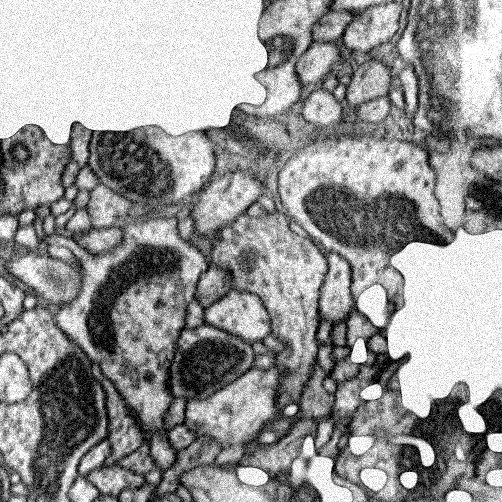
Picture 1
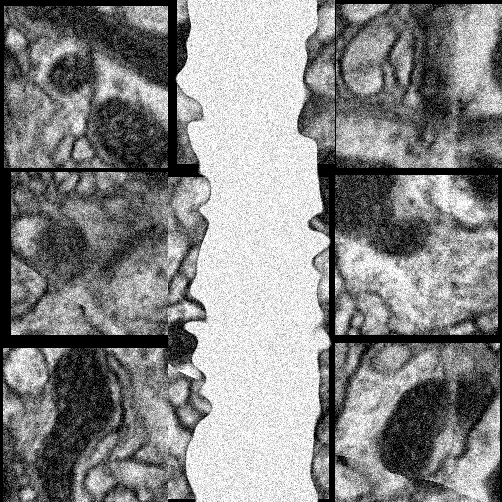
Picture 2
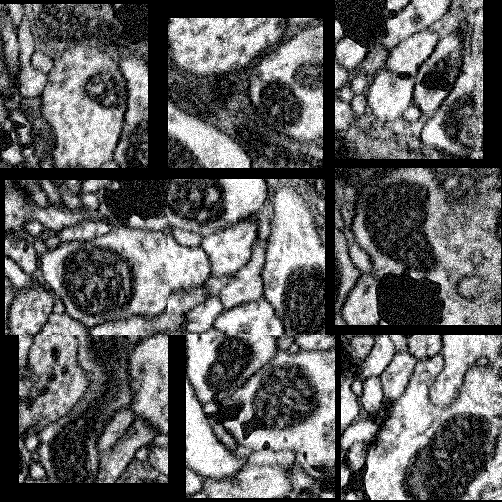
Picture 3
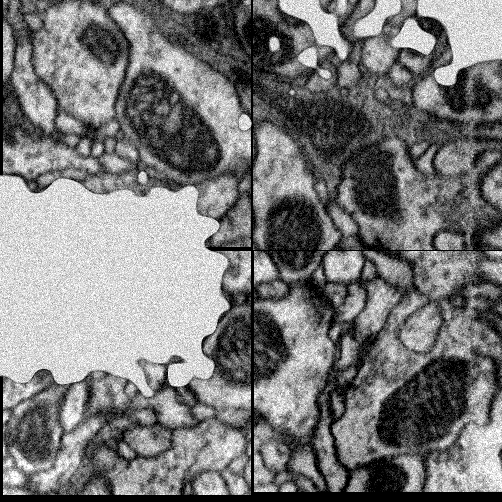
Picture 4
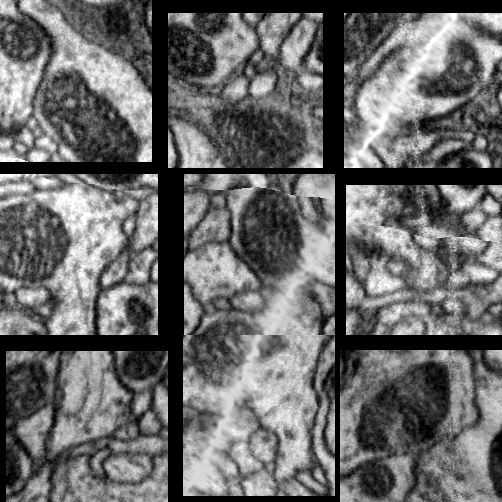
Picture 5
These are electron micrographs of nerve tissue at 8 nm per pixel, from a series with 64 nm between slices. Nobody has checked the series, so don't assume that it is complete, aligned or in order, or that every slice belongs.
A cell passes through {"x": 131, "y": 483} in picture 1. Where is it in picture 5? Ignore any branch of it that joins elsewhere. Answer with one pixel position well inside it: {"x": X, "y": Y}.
{"x": 133, "y": 468}

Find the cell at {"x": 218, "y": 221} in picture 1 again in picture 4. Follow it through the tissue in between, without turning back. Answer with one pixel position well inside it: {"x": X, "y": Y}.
{"x": 210, "y": 201}

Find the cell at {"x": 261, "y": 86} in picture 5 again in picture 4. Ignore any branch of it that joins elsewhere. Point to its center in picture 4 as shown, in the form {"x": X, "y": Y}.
{"x": 349, "y": 75}

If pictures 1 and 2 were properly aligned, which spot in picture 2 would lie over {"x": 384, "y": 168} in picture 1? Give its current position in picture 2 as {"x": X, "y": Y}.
{"x": 377, "y": 141}

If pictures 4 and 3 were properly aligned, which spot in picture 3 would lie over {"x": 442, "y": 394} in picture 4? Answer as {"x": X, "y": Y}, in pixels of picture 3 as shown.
{"x": 463, "y": 454}

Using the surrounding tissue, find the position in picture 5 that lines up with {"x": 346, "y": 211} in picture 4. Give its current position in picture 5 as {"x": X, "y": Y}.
{"x": 325, "y": 212}

